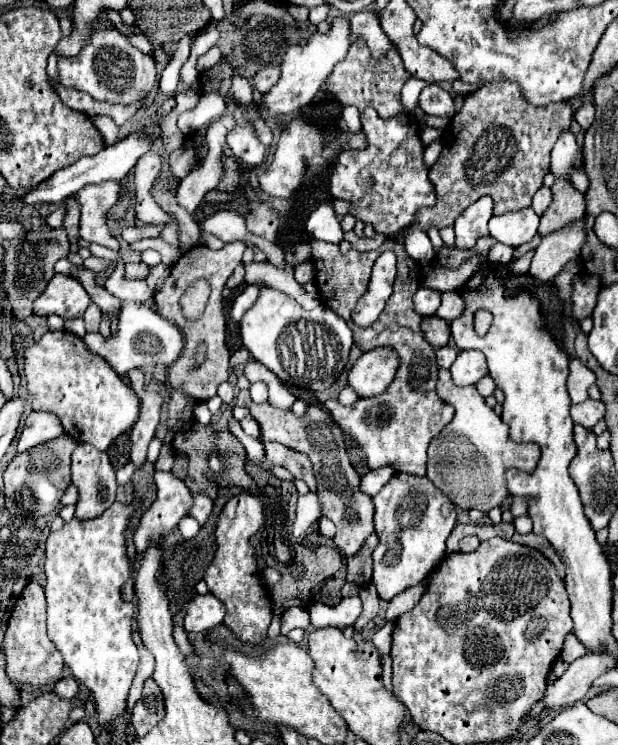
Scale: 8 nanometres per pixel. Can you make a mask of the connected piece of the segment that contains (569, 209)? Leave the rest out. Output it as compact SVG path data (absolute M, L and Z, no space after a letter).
M558 176L552 186L552 202L540 218L538 232L546 236L562 228L564 224L570 224L572 220L584 216L584 212L586 212L584 194L580 194L568 178Z

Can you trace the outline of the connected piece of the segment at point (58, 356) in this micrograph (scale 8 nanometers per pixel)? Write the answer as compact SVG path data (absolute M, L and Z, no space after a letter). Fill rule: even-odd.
M60 330L60 332L46 332L40 342L24 350L24 368L26 368L26 380L28 390L32 396L32 410L46 410L60 416L62 426L68 436L72 436L76 442L88 442L96 446L98 450L106 450L122 432L132 428L132 424L138 418L140 400L132 392L130 384L124 382L100 356L92 356L84 348L82 338L72 336L72 332Z

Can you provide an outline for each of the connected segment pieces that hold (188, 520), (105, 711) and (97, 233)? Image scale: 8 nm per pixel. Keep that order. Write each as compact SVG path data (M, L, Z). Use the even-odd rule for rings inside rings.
M186 516L182 522L180 522L180 532L186 540L192 540L198 532L200 532L200 524L196 524L196 520L192 516Z
M130 500L130 502L114 502L106 512L102 512L98 518L94 520L80 520L80 518L72 518L70 522L66 522L58 532L52 532L46 540L46 576L48 576L48 582L44 586L46 590L46 600L48 600L48 638L56 644L56 648L62 652L64 656L64 662L66 666L72 670L72 674L76 676L76 680L80 680L86 688L90 688L90 692L94 694L94 702L96 702L96 710L98 710L98 718L100 718L100 724L108 724L110 720L114 720L116 716L122 716L126 714L126 696L128 696L128 688L134 680L134 674L136 674L136 668L138 668L138 662L140 662L140 654L138 654L138 648L132 640L132 620L134 620L134 614L136 614L136 608L134 604L130 602L124 602L120 598L120 590L122 586L132 578L132 570L130 570L130 564L128 564L128 556L126 556L126 530L130 526L130 520L132 516L136 514L136 510L140 508L140 500Z
M111 181L88 184L74 195L80 205L80 238L116 252L120 250L120 242L106 226L106 212L116 204L119 191L119 184Z

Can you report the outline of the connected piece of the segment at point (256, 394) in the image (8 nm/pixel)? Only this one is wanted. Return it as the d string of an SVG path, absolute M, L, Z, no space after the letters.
M254 382L250 386L250 396L254 402L268 402L268 384L266 382Z

